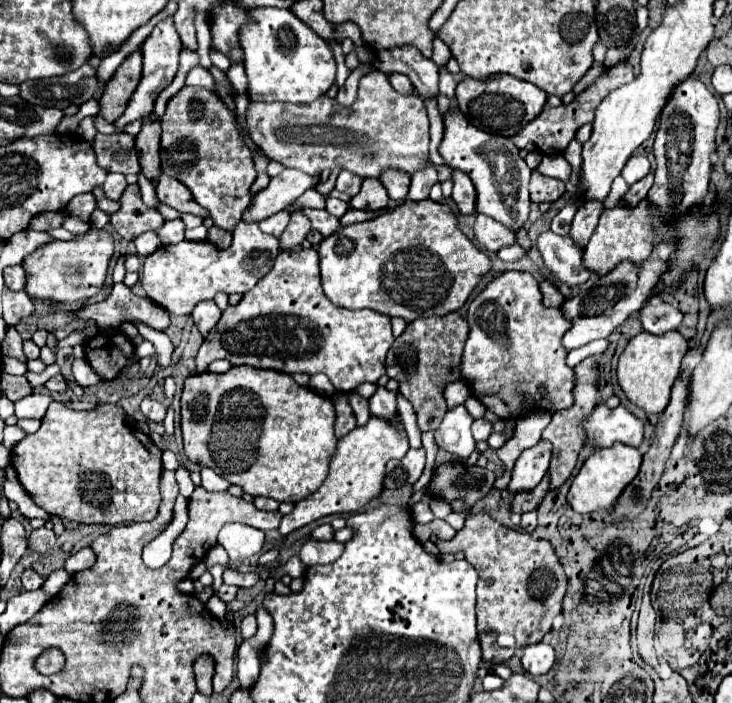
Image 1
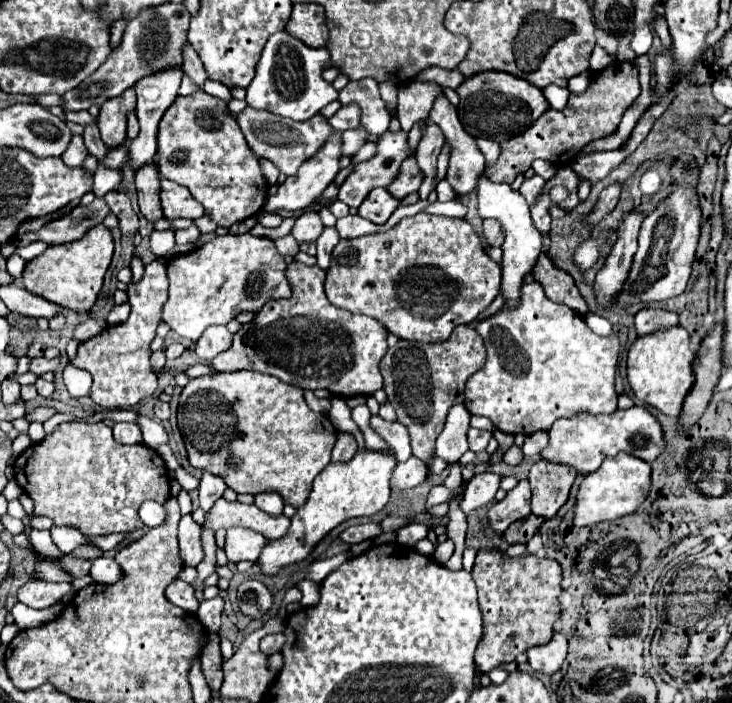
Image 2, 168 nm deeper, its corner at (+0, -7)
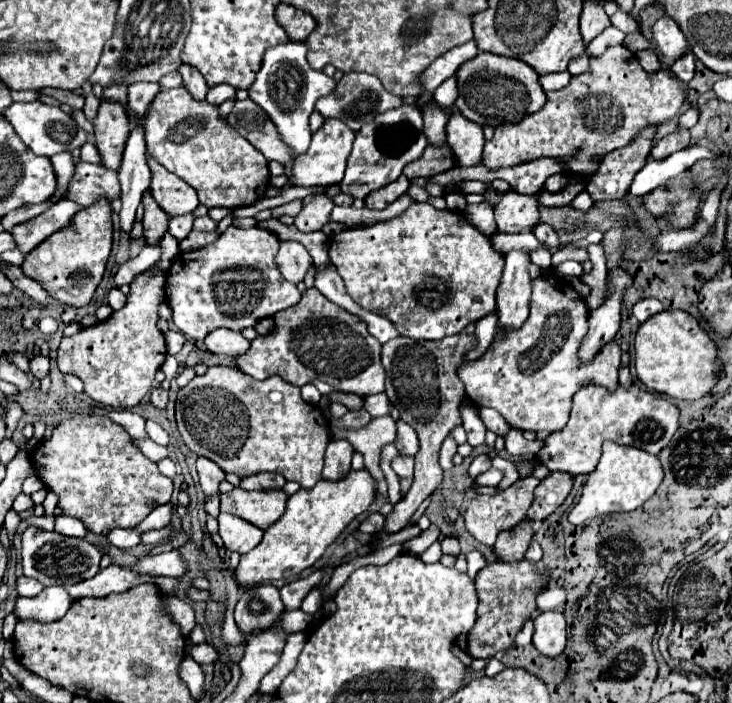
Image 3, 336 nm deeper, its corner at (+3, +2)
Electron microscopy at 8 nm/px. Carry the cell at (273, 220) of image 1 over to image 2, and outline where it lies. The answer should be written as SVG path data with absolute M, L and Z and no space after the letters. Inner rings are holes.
M291 234L275 240L275 246L277 246L277 250L279 250L283 256L295 256L295 254L299 252L299 244L295 242L295 238L293 238Z

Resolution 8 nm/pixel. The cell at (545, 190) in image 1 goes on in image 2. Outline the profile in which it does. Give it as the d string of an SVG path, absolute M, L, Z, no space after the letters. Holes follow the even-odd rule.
M545 190L545 194L539 198L539 202L531 208L533 224L535 224L535 228L537 228L541 234L549 234L549 232L551 232L549 206L553 206L553 200L549 198L549 194L547 194L547 190Z

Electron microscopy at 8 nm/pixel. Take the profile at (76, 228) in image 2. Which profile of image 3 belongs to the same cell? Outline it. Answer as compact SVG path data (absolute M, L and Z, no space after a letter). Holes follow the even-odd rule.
M60 199L58 203L54 203L48 211L40 213L38 217L34 217L34 219L30 219L26 223L16 225L12 229L12 235L14 235L14 241L18 243L18 249L24 255L30 253L46 237L50 237L52 233L68 227L78 209L82 209L82 207L76 205L74 201Z

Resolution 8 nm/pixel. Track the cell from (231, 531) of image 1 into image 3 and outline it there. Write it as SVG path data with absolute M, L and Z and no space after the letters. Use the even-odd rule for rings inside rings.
M220 513L218 525L220 525L220 537L226 549L238 551L238 553L252 551L262 541L262 535L264 535L264 531L258 529L256 525L228 513Z

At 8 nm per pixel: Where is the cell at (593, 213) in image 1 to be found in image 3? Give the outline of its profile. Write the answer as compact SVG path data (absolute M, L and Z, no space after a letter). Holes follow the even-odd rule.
M650 127L640 133L632 145L616 149L602 159L600 169L586 183L586 191L594 201L622 199L628 193L628 185L648 159L654 133L656 129Z

